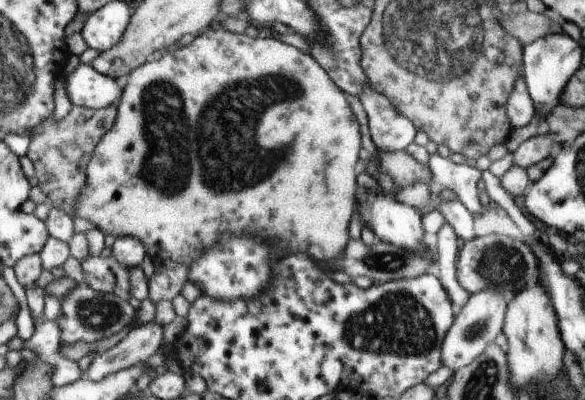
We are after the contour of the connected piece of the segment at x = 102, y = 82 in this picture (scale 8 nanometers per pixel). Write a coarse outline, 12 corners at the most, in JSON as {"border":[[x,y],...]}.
{"border":[[90,65],[64,67],[72,105],[117,106],[122,88]]}

